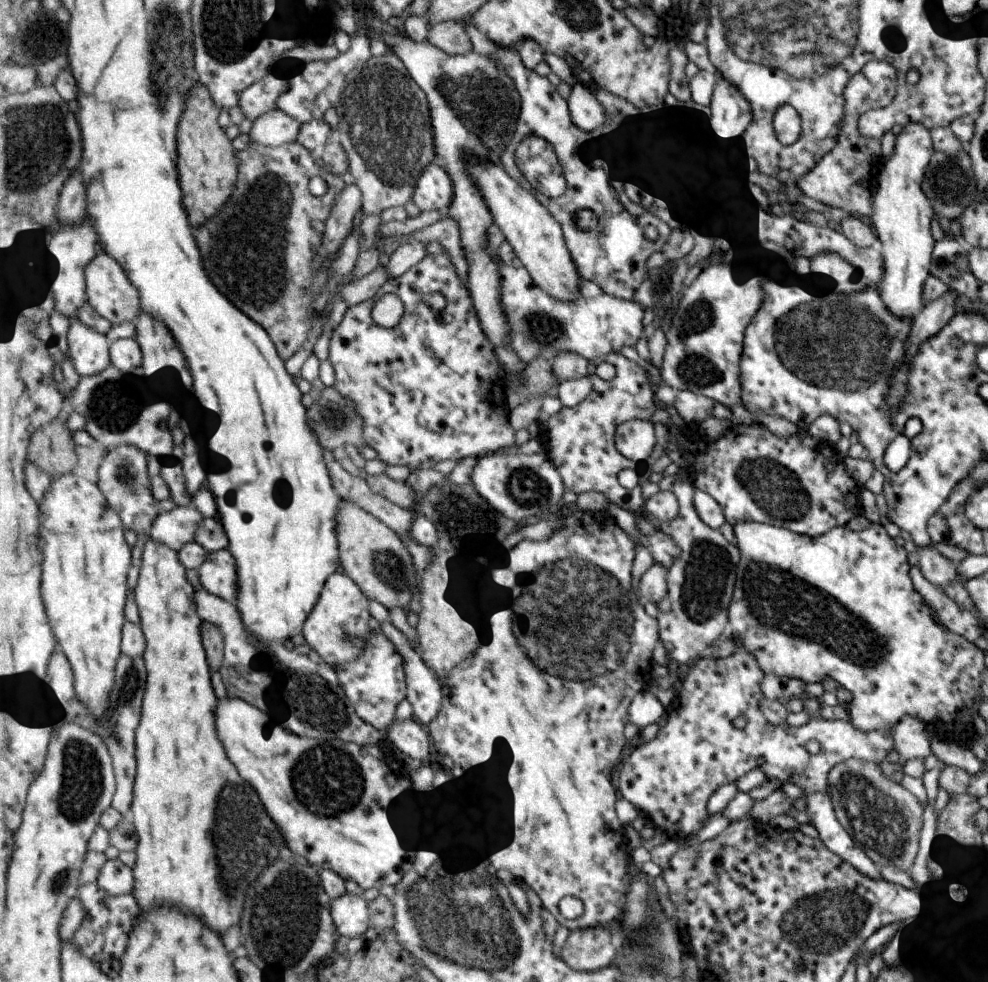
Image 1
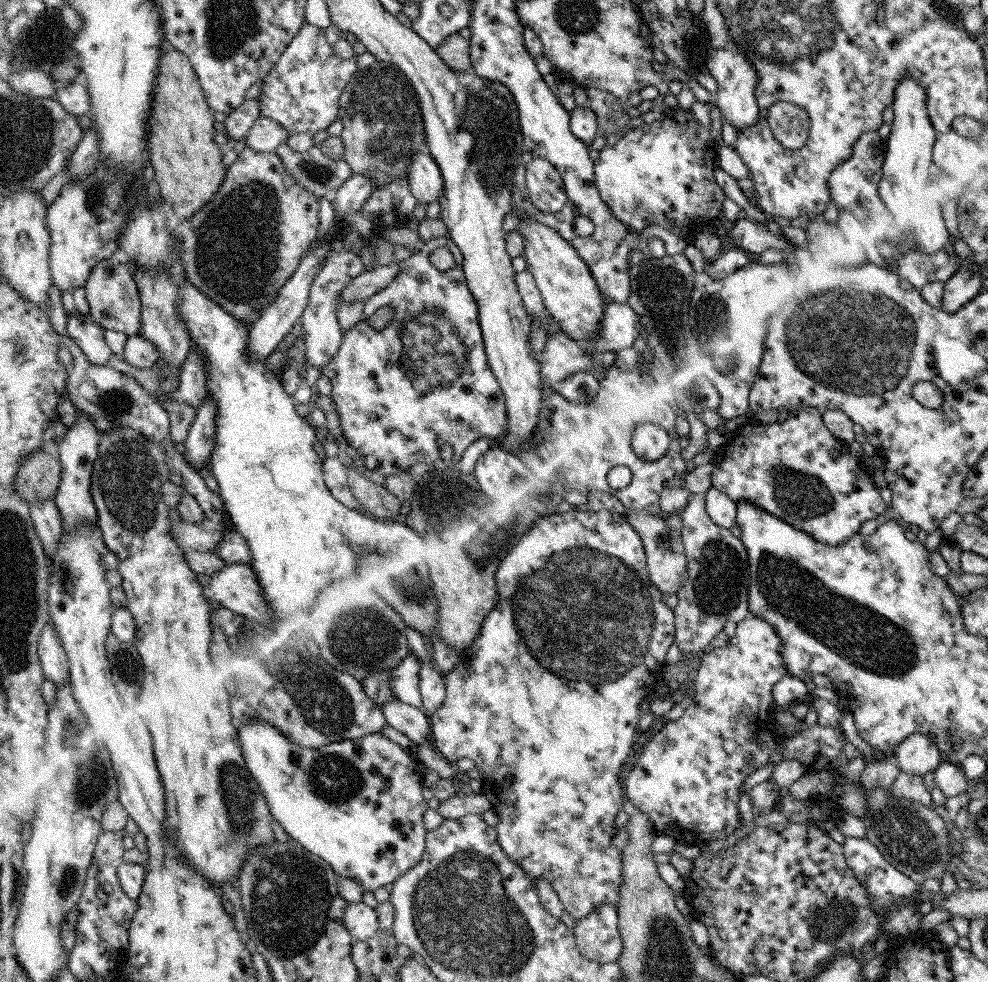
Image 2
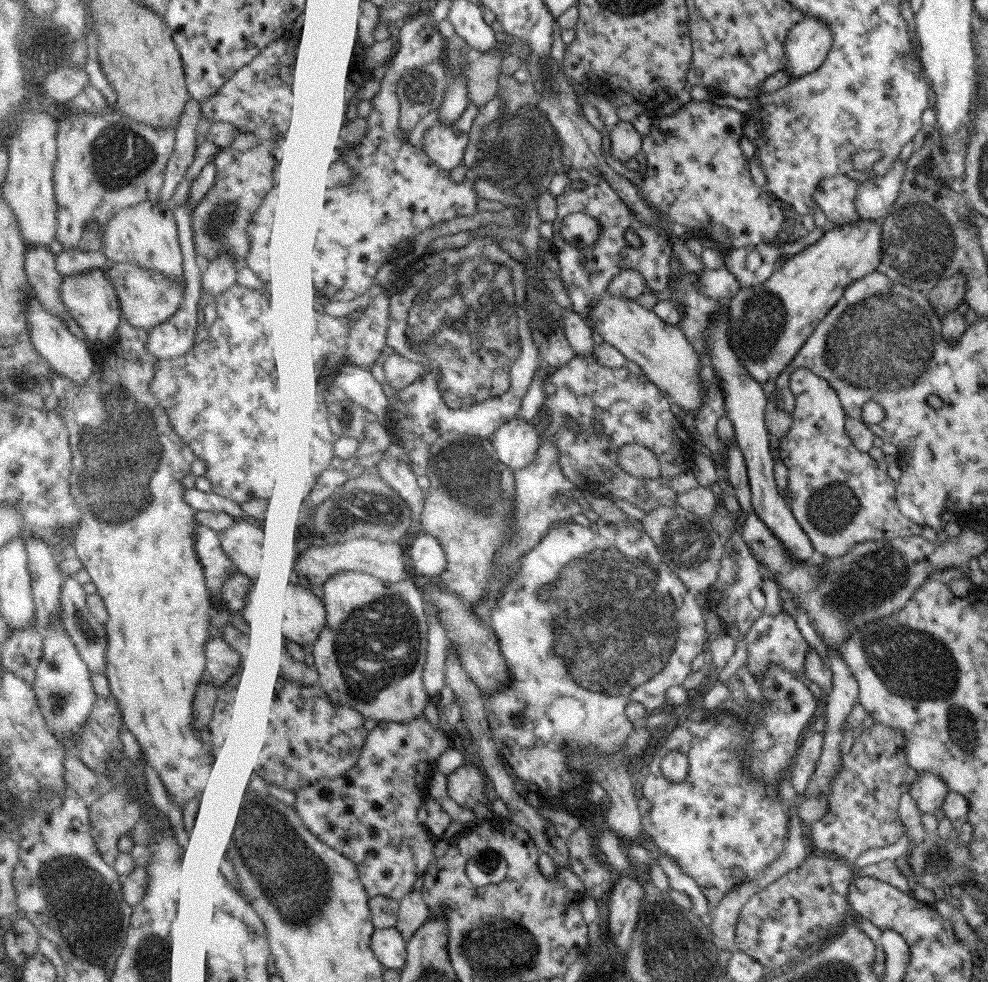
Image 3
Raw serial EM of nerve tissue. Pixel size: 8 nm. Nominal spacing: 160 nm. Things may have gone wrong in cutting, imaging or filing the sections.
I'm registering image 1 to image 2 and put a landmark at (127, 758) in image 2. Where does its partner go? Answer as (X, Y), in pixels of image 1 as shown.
(122, 763)

